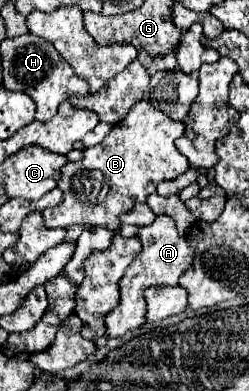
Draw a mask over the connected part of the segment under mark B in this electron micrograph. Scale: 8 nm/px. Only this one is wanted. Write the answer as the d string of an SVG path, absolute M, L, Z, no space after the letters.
M141 100L137 102L125 120L103 138L101 144L87 148L83 154L83 160L79 162L67 162L65 168L61 168L61 180L57 182L57 188L63 192L63 202L51 210L51 214L43 212L45 224L49 228L69 228L71 224L83 224L83 226L103 226L109 230L119 230L121 222L119 216L129 212L133 204L145 202L151 192L155 192L157 184L161 180L173 180L173 176L183 174L189 168L187 158L175 148L175 140L183 134L185 124L169 120L169 116L161 116L157 108L153 108L151 102Z

